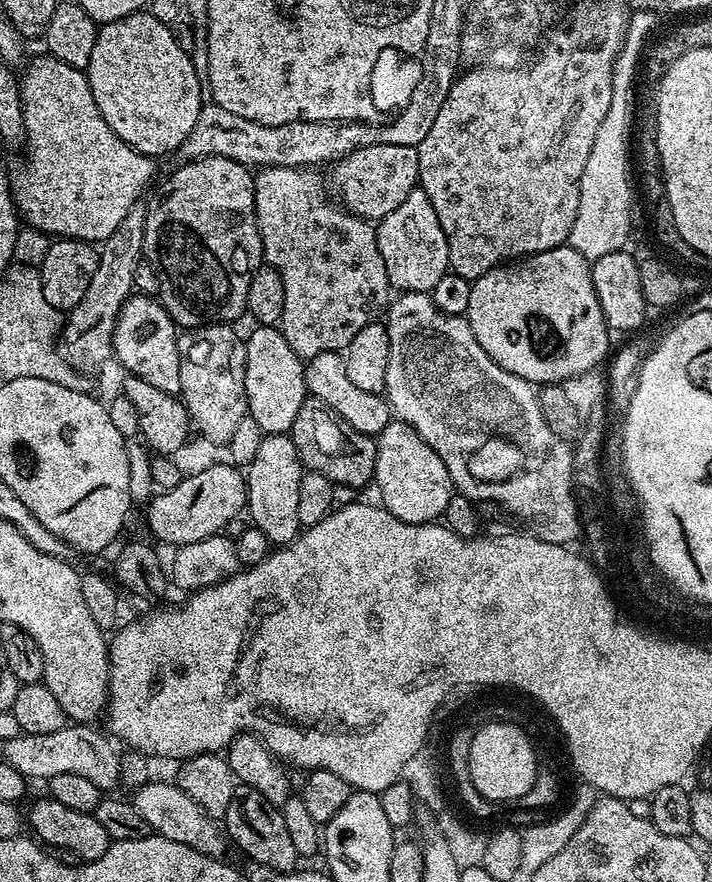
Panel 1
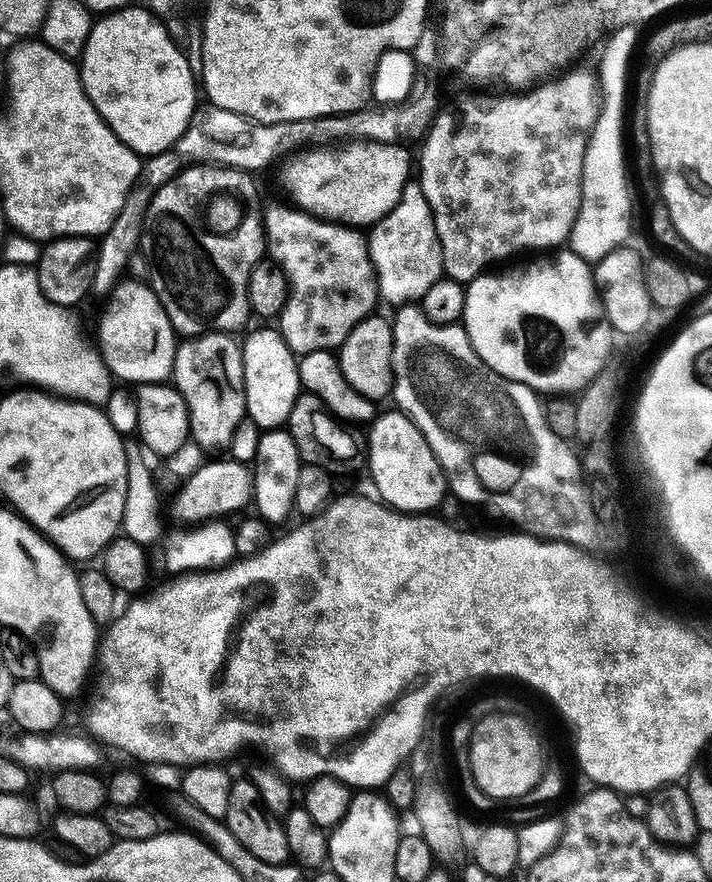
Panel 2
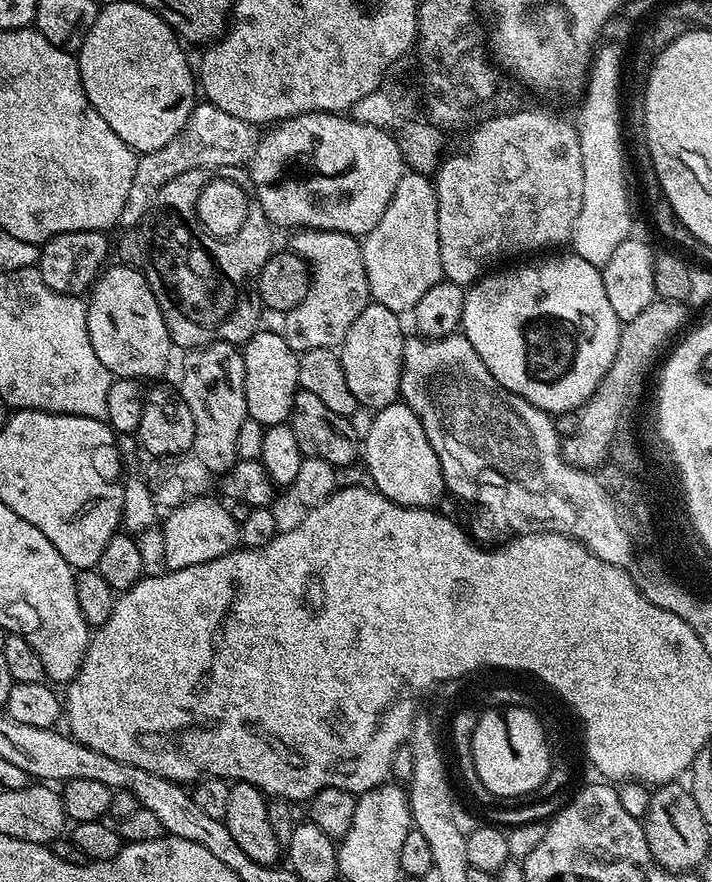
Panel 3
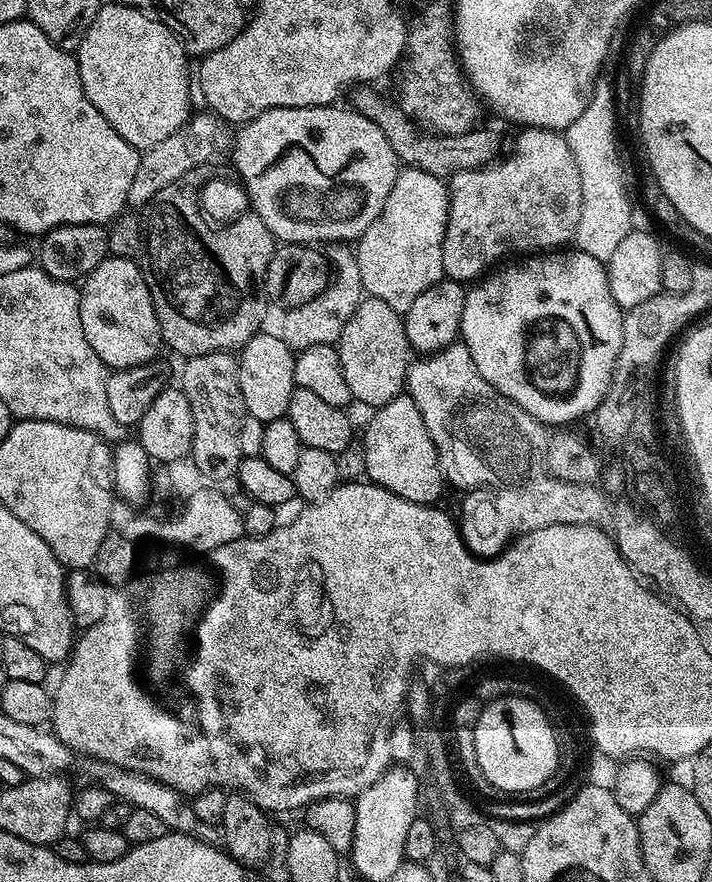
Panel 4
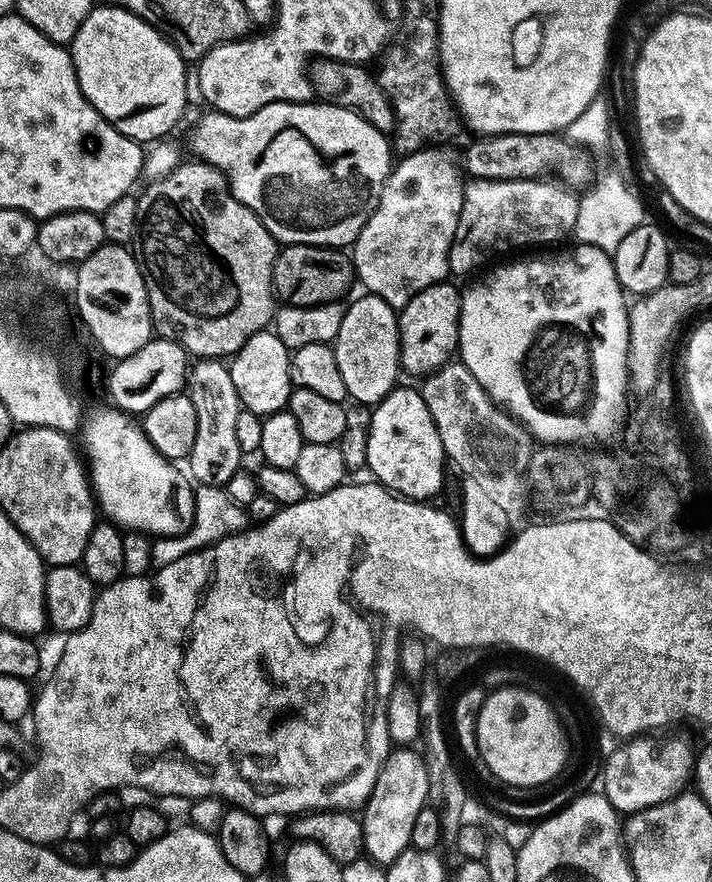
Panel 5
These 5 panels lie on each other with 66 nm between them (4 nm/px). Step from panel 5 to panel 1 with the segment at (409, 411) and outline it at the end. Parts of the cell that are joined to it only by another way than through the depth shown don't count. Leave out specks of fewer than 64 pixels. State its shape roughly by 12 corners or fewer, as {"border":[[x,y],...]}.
{"border":[[403,419],[375,437],[375,487],[404,524],[444,515],[454,485]]}

